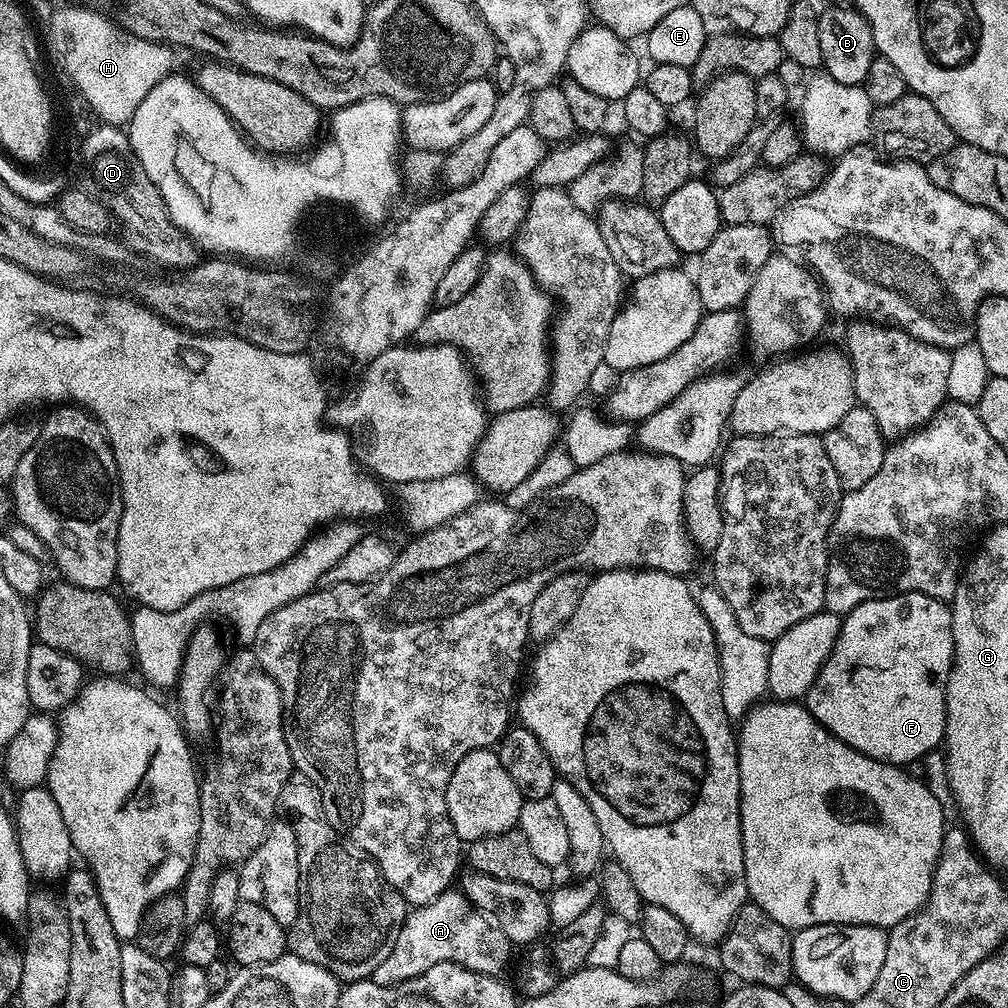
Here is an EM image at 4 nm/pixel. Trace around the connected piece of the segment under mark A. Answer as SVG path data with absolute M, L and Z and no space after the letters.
M460 890L443 892L434 902L413 907L394 941L394 950L371 974L378 986L401 984L421 976L430 966L461 964L475 972L499 977L514 945L485 913L475 908Z

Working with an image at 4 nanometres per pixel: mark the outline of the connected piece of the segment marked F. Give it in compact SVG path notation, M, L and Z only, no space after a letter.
M902 592L899 596L883 596L881 600L867 600L854 610L850 610L840 621L840 633L814 682L802 703L809 714L822 725L827 732L834 734L843 744L866 754L883 764L906 766L915 760L923 760L928 752L935 752L943 745L944 727L946 726L946 686L952 669L954 638L952 637L952 609L945 601L935 600L921 592Z

